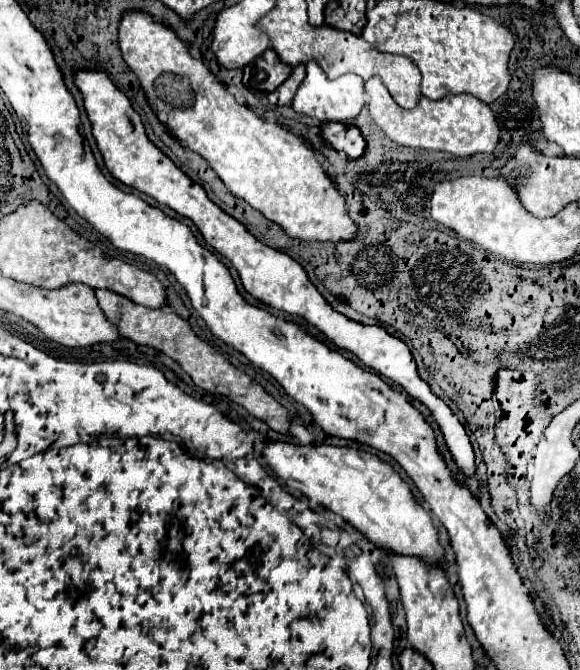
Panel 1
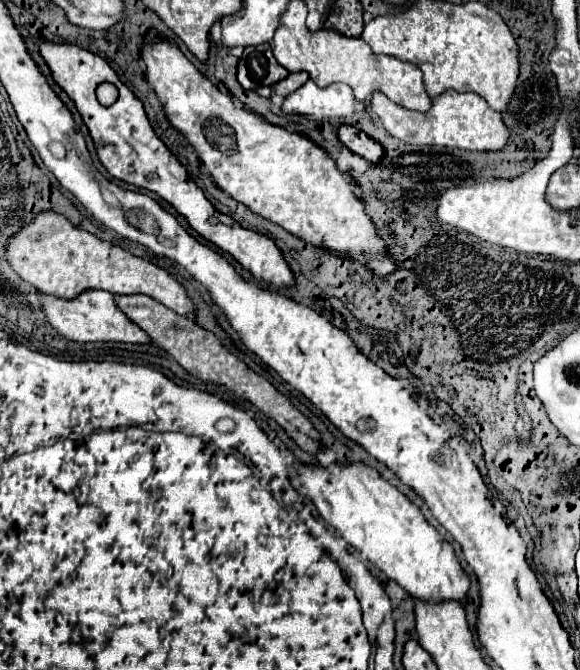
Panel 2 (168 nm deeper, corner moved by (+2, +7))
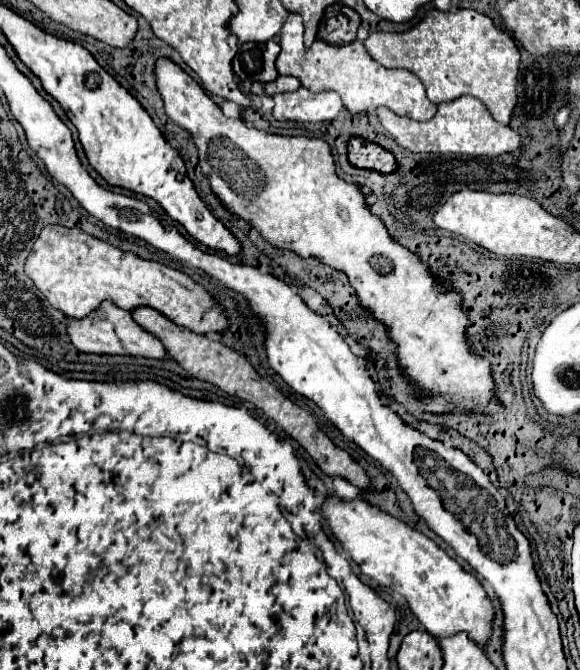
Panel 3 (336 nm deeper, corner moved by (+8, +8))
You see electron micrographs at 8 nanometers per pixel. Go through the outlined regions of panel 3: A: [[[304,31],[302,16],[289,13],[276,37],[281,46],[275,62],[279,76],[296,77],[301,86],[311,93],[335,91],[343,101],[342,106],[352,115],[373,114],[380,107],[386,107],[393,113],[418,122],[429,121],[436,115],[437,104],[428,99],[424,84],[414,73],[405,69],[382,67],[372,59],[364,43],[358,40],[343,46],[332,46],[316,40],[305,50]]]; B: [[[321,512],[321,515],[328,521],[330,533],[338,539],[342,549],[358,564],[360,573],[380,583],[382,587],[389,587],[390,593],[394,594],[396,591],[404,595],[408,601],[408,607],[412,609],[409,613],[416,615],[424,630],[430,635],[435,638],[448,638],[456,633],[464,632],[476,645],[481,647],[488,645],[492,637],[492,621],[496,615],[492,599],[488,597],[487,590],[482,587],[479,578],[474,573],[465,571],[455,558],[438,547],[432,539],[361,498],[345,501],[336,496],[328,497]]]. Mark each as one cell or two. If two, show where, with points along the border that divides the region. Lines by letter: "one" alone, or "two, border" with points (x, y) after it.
A: one
B: one

